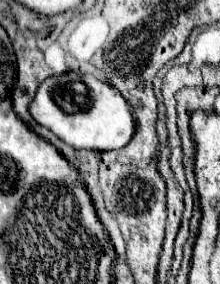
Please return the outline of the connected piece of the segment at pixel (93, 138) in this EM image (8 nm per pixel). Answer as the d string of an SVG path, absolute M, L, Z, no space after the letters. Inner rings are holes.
M66 72L44 80L30 104L30 114L38 124L50 128L70 146L90 148L96 152L124 148L136 128L132 106L118 90L112 88L110 82L102 82L92 74L78 72Z

